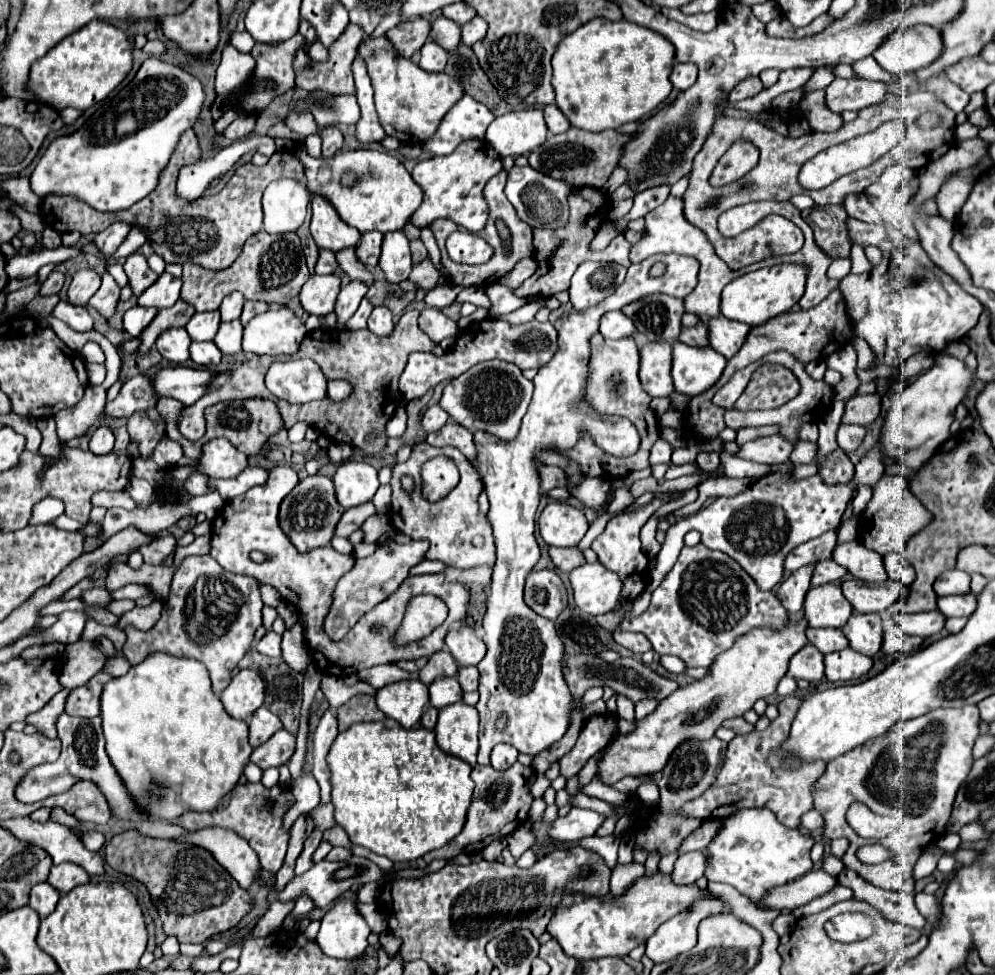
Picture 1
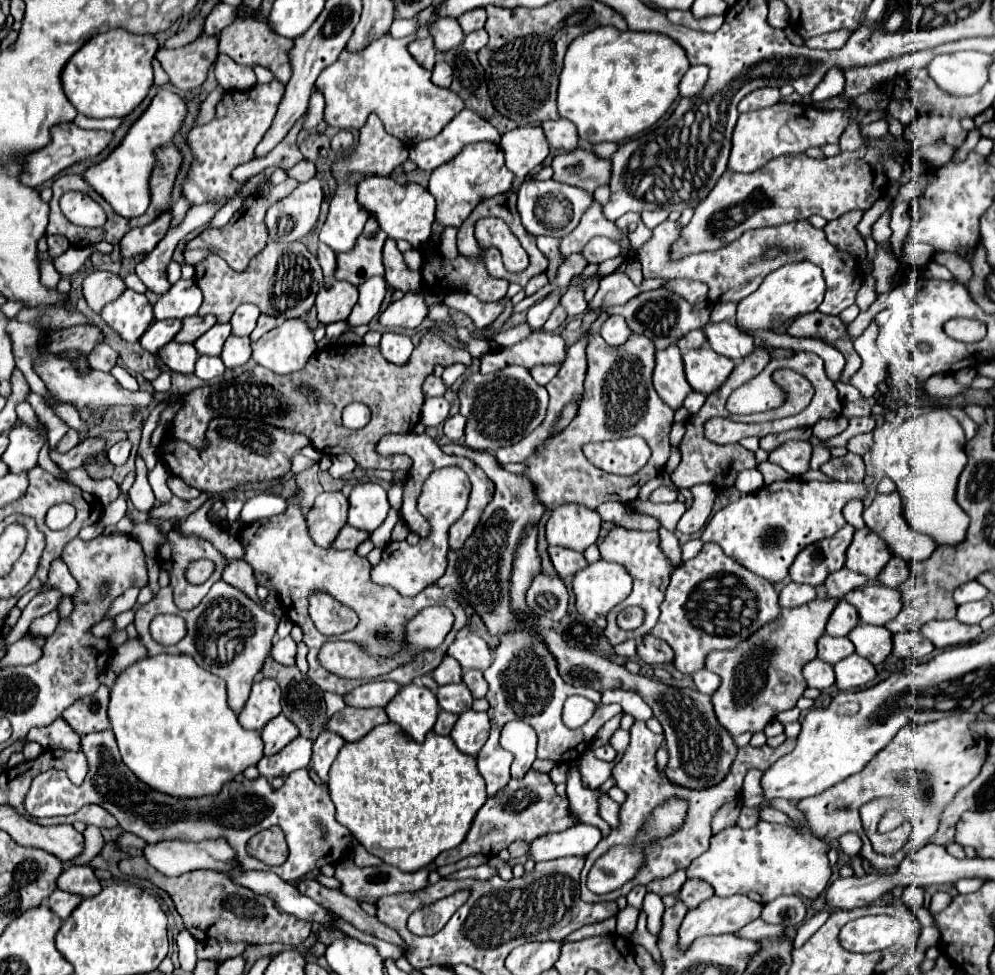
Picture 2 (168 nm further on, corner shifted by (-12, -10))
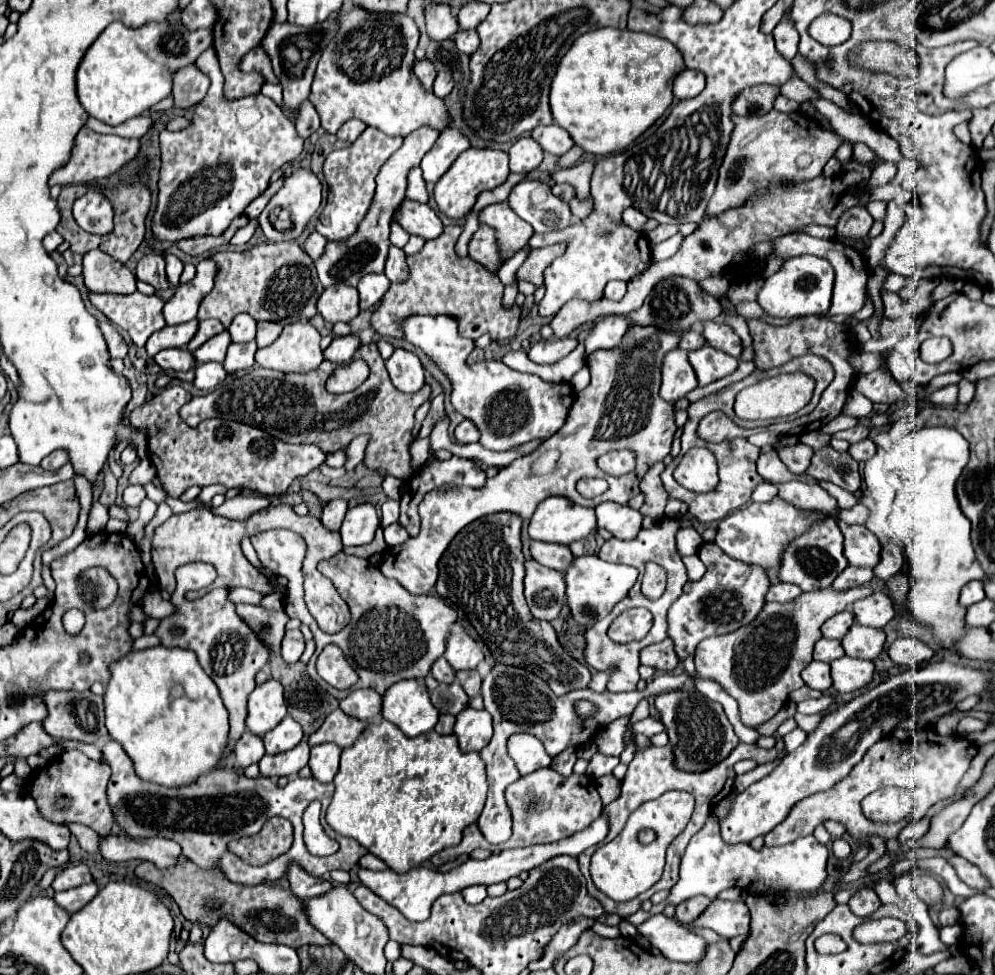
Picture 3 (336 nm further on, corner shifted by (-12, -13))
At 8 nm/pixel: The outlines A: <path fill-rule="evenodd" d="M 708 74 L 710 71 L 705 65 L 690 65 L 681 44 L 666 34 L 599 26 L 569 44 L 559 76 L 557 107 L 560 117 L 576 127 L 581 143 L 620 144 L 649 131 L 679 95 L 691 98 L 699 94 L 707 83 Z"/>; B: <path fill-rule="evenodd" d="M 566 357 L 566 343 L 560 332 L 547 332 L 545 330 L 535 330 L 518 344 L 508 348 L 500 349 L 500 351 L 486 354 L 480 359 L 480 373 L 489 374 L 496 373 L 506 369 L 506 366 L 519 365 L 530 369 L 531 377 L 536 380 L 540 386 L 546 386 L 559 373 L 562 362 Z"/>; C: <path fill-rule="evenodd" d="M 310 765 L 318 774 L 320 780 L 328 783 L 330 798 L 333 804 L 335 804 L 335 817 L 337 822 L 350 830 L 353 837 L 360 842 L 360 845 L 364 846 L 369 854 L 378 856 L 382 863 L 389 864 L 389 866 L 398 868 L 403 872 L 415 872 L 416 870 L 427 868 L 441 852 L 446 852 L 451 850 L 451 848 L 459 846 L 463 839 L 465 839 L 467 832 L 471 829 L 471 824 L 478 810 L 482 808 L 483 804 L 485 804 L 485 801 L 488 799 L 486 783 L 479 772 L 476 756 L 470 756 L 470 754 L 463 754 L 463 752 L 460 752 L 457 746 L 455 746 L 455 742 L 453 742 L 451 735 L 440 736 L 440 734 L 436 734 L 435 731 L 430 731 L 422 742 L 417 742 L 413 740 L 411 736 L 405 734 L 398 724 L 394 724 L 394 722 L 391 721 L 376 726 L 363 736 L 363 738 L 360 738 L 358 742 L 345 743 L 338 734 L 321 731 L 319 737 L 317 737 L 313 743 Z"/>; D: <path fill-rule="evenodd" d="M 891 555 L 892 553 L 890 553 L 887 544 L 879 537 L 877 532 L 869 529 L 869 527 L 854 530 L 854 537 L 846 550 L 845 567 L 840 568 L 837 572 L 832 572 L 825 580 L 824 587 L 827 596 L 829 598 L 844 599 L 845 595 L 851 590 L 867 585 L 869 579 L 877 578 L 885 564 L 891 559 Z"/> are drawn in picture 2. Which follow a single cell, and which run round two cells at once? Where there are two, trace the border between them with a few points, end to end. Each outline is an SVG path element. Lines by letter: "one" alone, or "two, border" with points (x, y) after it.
A: two, border (690, 65), (678, 81), (677, 89), (679, 94)
B: two, border (561, 364), (537, 364), (529, 368)
C: two, border (346, 743), (338, 751), (336, 758), (332, 762), (327, 773), (327, 781)
D: two, border (845, 567), (863, 573), (870, 578)

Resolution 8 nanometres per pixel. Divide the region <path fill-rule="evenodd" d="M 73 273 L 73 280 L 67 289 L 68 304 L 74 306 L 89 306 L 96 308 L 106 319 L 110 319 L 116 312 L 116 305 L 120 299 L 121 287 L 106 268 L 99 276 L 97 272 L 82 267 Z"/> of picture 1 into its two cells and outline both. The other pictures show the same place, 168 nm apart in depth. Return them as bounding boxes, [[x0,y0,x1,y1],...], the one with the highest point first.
[[66,267,102,306],[88,268,121,319]]

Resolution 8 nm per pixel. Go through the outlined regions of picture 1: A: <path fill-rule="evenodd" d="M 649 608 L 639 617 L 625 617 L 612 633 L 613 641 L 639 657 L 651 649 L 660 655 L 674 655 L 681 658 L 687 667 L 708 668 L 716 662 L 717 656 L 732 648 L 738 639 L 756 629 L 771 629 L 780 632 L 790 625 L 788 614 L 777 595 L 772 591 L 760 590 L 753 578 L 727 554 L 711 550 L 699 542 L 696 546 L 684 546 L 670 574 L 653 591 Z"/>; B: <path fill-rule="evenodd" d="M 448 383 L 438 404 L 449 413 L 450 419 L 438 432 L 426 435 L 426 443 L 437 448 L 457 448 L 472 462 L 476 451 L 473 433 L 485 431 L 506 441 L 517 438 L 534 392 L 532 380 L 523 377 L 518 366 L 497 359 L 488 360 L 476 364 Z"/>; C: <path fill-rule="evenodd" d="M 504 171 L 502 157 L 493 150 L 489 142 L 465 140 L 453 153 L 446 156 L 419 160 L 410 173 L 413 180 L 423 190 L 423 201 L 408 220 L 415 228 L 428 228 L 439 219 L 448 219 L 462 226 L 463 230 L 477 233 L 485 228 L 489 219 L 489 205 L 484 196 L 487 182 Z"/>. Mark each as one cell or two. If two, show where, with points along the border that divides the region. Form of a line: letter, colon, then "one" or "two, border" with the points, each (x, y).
A: two, border (617, 630), (624, 629), (641, 632), (648, 639), (652, 648)
B: two, border (450, 419), (452, 418), (460, 423), (472, 433)
C: one

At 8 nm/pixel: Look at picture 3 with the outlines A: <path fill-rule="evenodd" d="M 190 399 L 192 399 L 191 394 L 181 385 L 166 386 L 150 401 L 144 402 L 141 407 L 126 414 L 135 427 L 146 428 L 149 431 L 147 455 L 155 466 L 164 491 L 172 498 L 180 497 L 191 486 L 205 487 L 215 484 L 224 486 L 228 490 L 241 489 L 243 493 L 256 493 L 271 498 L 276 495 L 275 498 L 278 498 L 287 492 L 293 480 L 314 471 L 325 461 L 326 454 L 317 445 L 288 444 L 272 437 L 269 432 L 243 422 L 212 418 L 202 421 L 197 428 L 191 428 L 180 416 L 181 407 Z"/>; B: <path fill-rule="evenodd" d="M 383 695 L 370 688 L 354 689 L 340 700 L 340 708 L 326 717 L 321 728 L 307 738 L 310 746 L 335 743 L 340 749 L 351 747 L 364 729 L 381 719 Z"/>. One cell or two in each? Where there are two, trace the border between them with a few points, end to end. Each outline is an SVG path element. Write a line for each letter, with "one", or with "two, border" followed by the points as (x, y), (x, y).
A: one
B: two, border (339, 708), (351, 716), (370, 722)

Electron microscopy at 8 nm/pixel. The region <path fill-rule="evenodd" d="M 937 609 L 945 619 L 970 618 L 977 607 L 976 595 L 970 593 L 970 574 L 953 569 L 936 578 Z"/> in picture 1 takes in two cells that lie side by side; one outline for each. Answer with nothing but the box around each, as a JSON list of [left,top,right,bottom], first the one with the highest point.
[[934,569,970,597],[937,593,977,619]]

